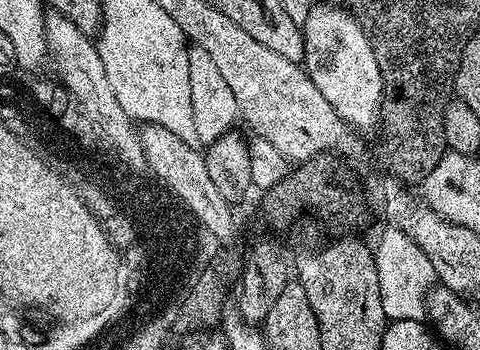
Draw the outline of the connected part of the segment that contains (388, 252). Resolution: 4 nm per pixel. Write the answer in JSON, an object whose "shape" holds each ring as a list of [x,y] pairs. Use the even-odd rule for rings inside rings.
{"shape":[[[386,227],[373,251],[380,283],[380,303],[386,318],[390,321],[422,321],[426,317],[426,295],[436,285],[428,255],[424,255],[418,244],[397,227]]]}

